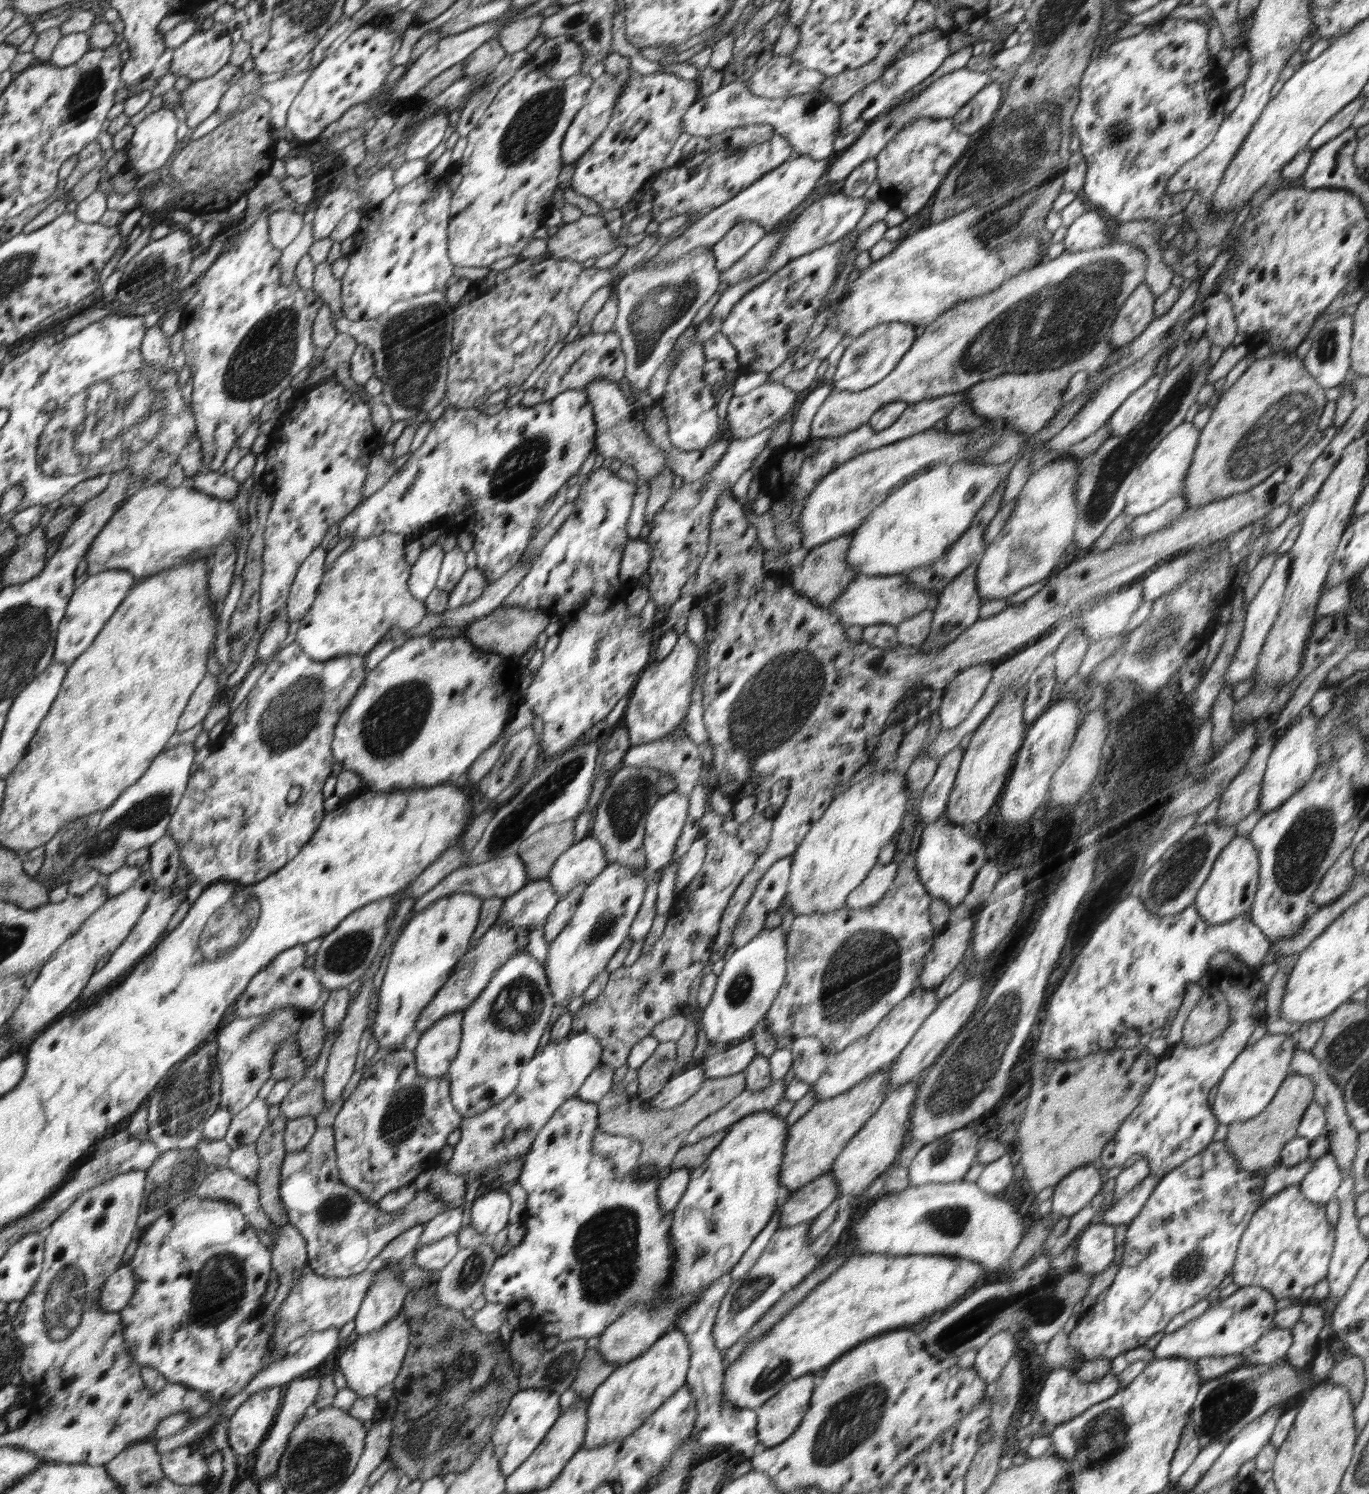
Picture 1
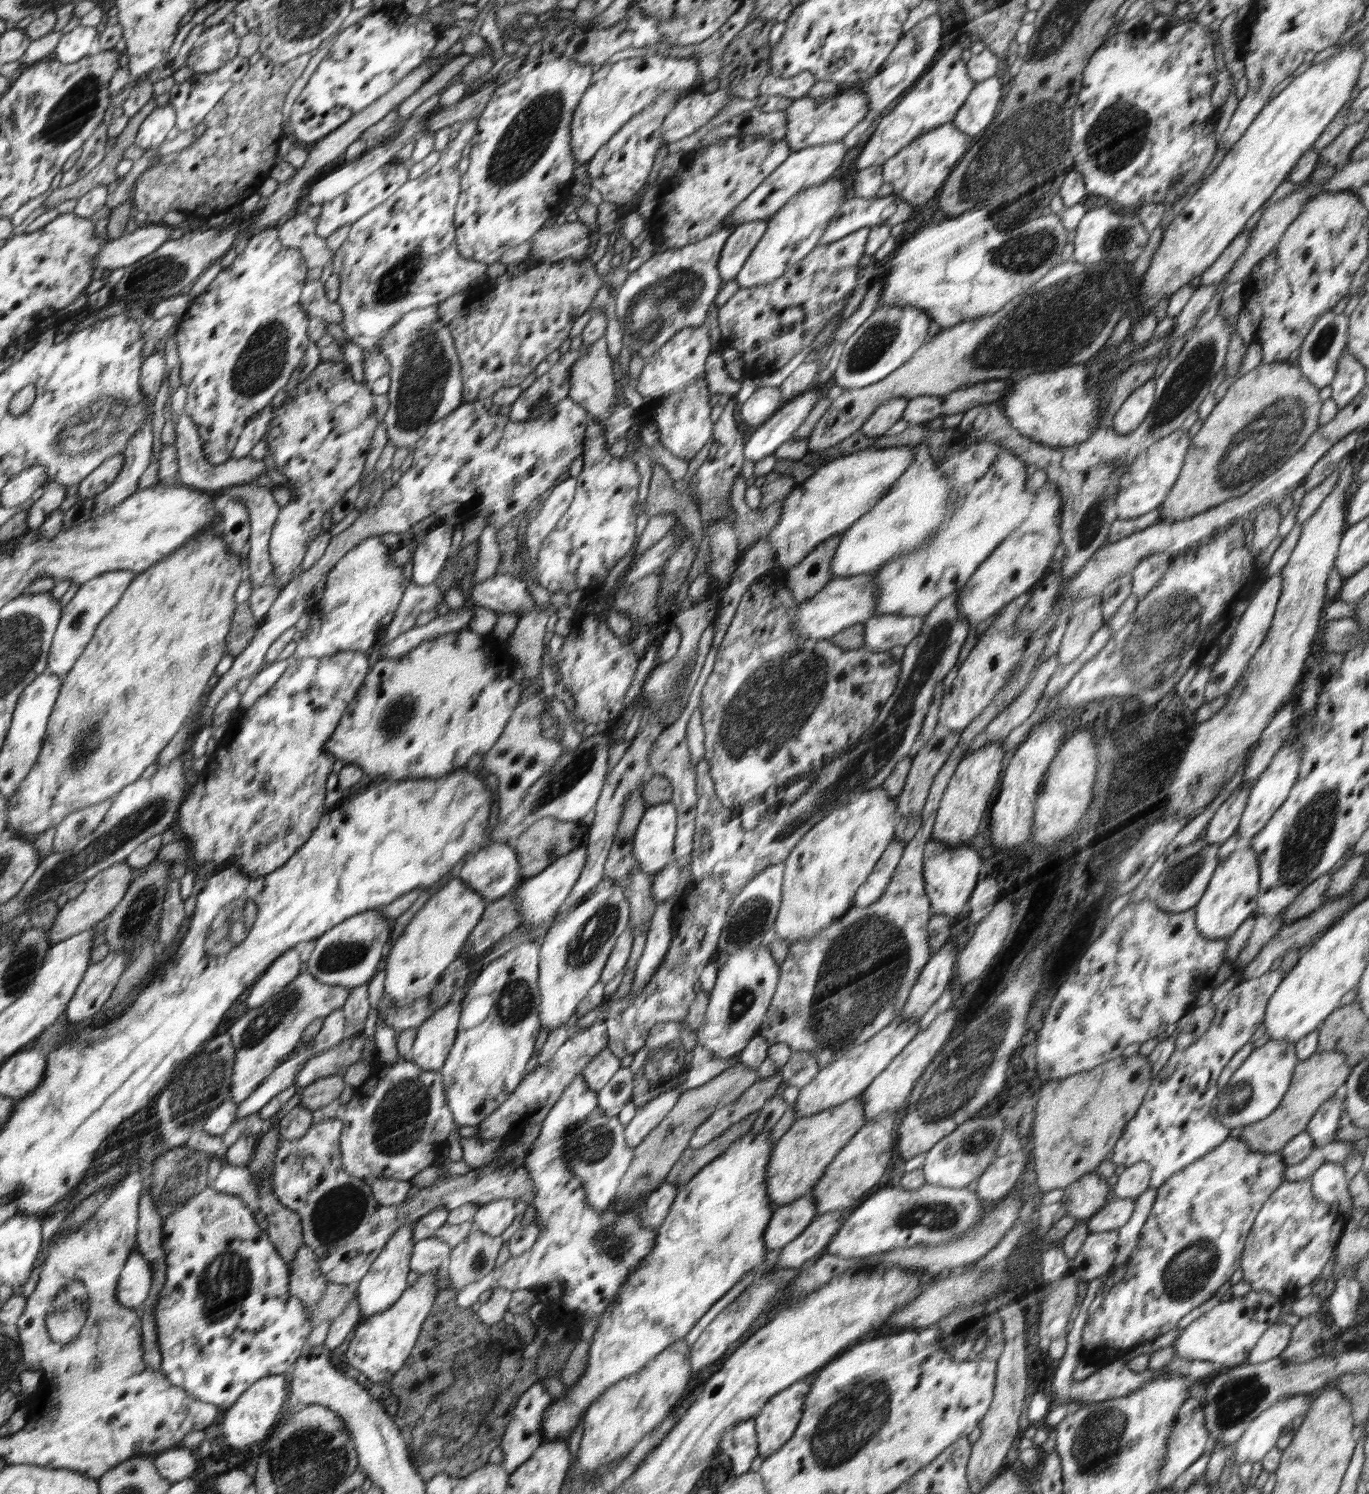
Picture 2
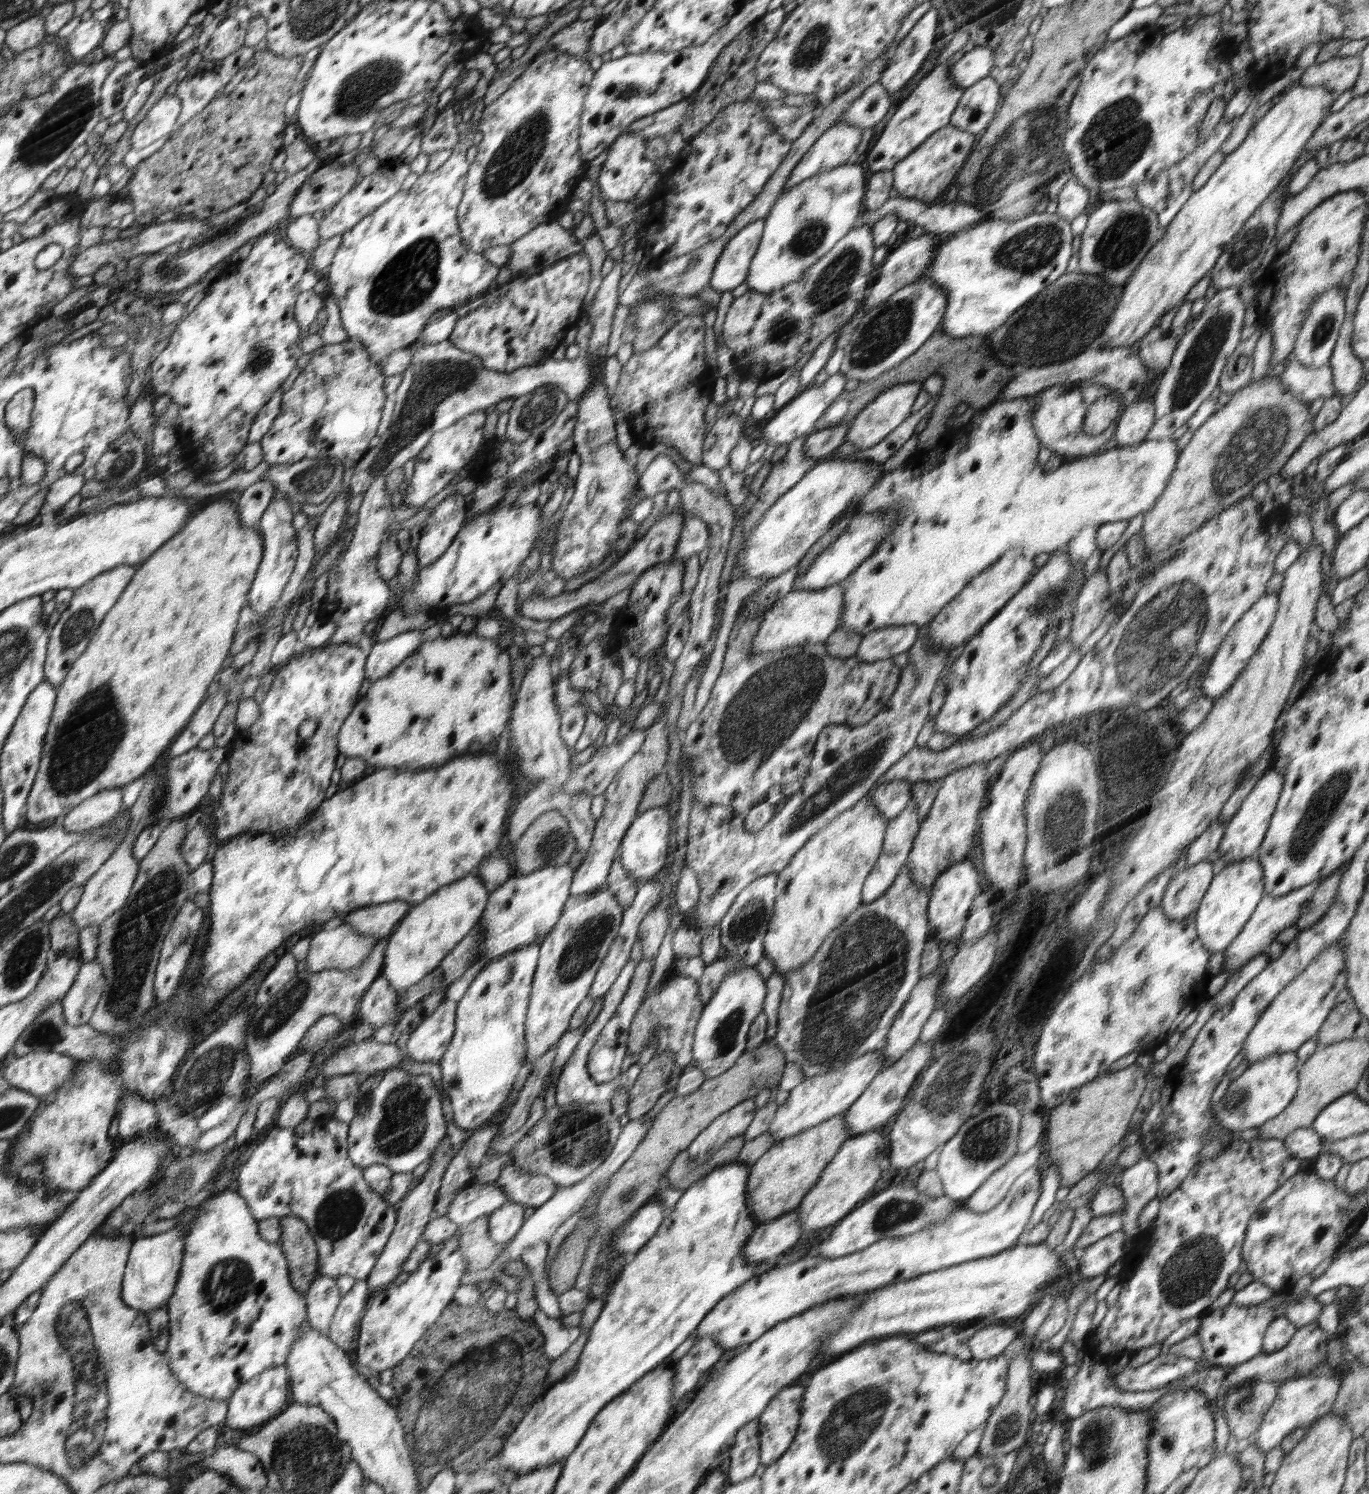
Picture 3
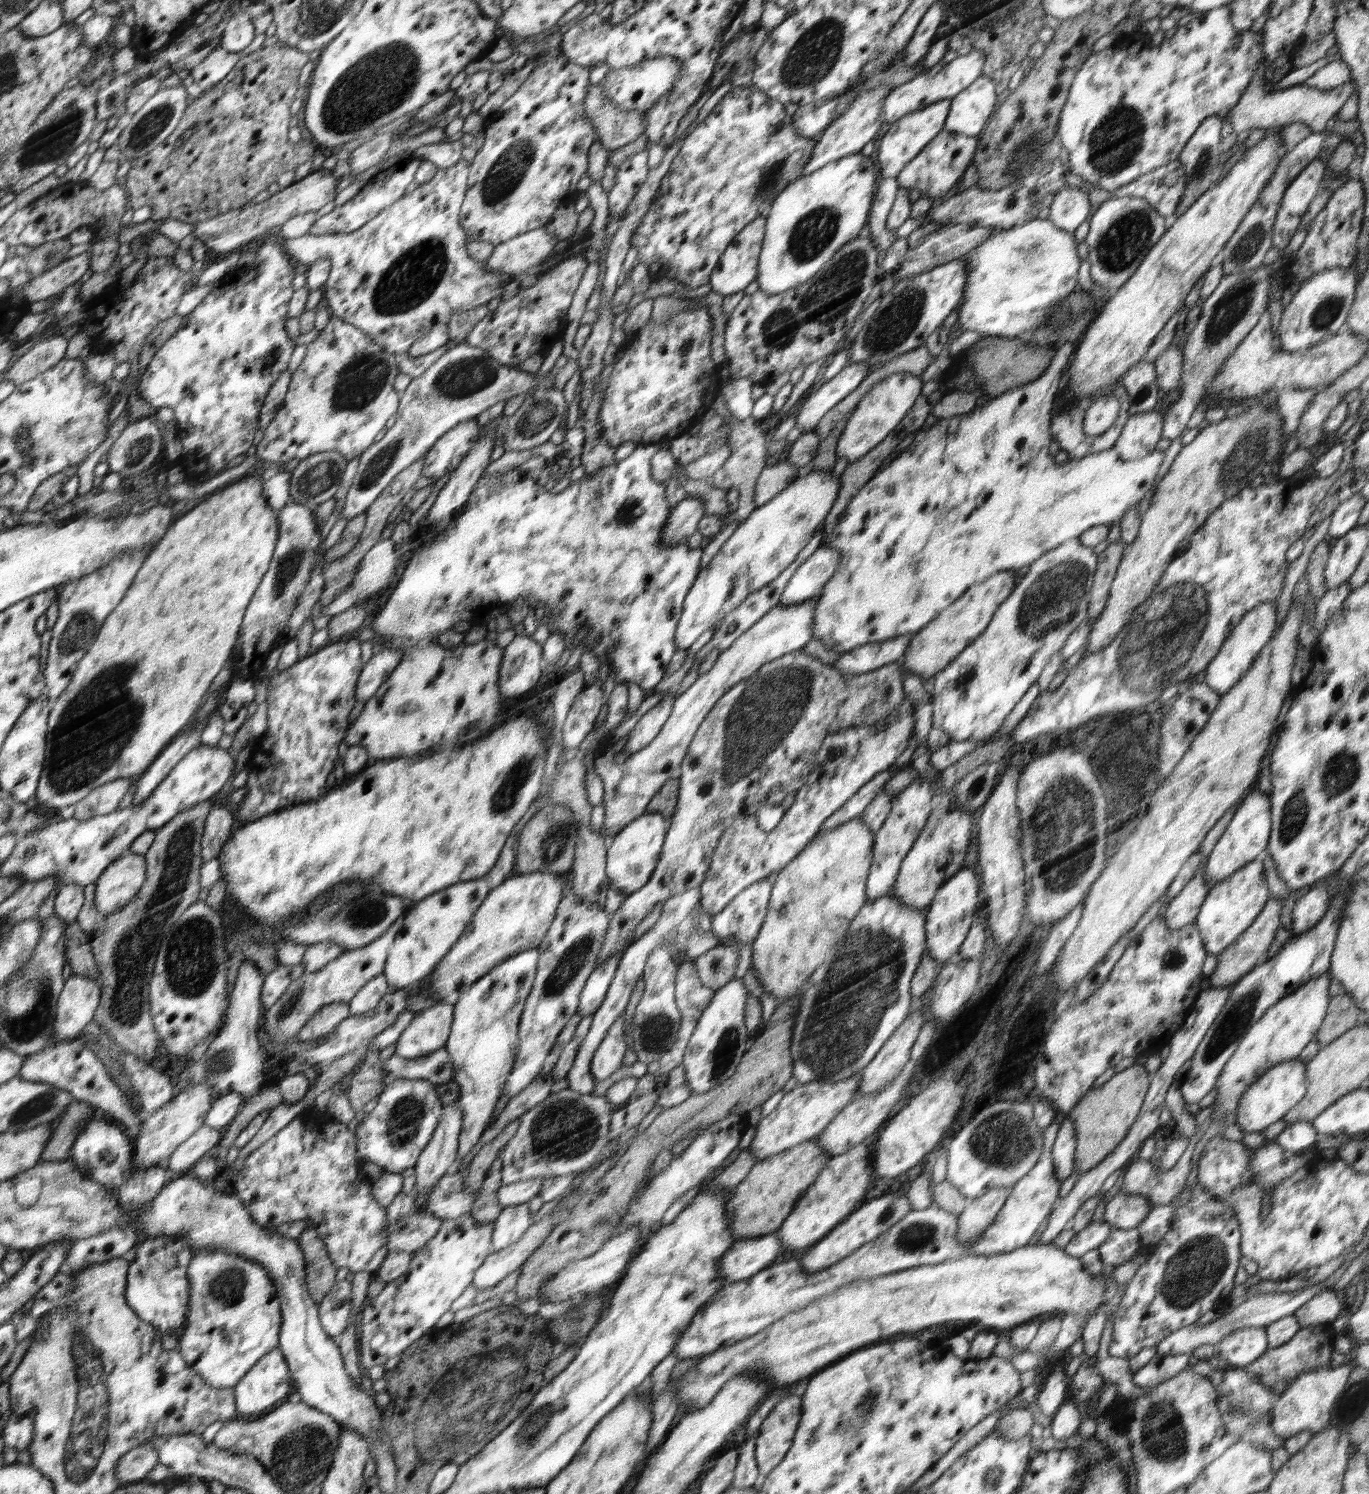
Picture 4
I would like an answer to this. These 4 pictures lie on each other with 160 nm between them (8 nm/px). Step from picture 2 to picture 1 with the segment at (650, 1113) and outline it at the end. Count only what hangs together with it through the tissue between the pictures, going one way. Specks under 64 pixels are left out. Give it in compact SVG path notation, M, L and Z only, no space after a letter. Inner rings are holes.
M700 1064L674 1077L656 1098L650 1099L649 1107L655 1111L667 1111L688 1100L706 1080L704 1065Z

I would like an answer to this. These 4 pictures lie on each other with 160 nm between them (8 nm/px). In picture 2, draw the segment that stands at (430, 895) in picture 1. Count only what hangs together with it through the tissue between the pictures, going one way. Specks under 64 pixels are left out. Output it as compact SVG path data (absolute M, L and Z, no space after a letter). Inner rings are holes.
M496 842L470 856L458 879L466 882L470 889L477 890L486 902L492 903L519 885L519 874L519 861L513 844Z

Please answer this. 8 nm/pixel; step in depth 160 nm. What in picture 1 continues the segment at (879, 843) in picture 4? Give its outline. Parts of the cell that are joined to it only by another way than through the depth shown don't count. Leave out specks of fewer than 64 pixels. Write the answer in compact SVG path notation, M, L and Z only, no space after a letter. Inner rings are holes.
M898 863L874 866L866 879L846 898L845 907L852 909L865 909L877 904L890 889L898 871Z

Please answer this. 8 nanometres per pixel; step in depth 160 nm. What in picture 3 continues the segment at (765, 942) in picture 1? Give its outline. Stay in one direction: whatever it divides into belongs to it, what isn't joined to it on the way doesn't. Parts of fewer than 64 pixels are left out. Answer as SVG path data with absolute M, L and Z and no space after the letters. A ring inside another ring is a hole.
M742 965L733 969L723 979L712 999L705 1004L698 1019L693 1040L693 1060L703 1070L705 1080L724 1074L748 1050L752 1024L757 1014L763 1011L767 994L766 980L756 969Z

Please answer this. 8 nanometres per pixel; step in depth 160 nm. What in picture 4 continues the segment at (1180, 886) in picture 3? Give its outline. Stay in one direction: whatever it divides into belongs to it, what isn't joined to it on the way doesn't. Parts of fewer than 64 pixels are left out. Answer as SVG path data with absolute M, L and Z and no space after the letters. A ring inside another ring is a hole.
M1199 870L1184 889L1170 902L1166 908L1164 924L1172 930L1180 930L1195 923L1202 904L1211 890L1210 884L1204 880L1204 871Z

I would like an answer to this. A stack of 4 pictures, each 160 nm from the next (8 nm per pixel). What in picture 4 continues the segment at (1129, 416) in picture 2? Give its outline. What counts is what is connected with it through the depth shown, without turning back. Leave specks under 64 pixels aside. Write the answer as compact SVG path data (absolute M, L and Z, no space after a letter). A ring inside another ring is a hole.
M1155 411L1131 415L1114 448L1123 459L1139 459L1150 454L1162 439L1163 421Z

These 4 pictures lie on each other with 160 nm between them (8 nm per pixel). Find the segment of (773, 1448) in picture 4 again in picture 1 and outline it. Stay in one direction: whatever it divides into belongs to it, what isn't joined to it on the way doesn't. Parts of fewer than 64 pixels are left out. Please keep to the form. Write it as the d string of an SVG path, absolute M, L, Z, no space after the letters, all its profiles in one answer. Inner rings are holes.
M806 1375L786 1384L778 1394L772 1396L762 1407L755 1410L757 1415L757 1439L767 1449L783 1443L804 1419L810 1409L810 1400L816 1384L814 1375Z

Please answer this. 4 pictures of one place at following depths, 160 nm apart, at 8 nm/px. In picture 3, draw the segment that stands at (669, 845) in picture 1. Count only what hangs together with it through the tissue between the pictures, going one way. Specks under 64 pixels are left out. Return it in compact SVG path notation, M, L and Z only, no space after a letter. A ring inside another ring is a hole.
M666 806L639 812L620 843L617 859L630 878L634 878L640 884L653 879L660 873L666 862L666 842L668 842L668 828L670 828L668 824L670 824L670 816L666 812Z

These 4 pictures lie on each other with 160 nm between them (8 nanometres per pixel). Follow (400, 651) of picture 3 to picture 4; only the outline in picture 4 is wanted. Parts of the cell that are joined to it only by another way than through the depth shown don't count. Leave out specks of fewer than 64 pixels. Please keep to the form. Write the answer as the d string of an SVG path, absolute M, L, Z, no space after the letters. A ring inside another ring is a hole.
M382 649L373 654L366 664L357 686L357 699L361 705L374 696L379 686L402 661L404 655L398 651L398 649Z

